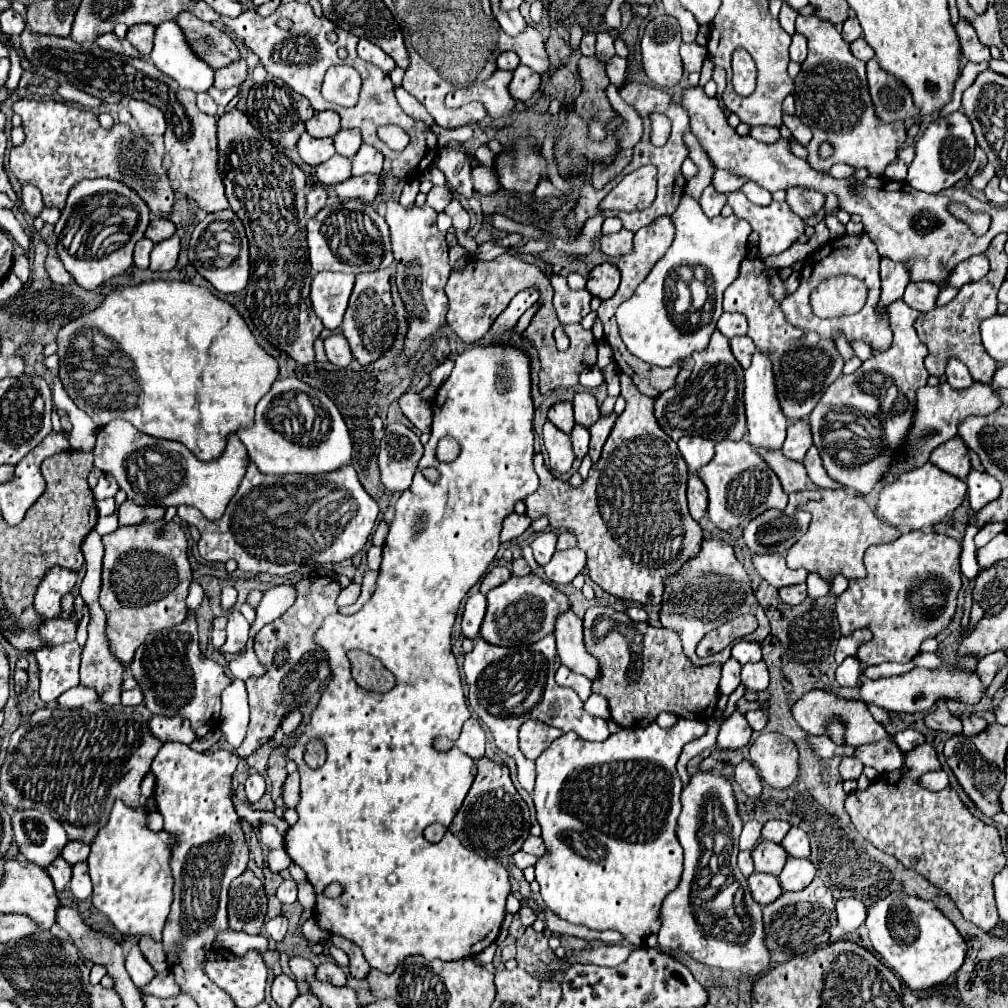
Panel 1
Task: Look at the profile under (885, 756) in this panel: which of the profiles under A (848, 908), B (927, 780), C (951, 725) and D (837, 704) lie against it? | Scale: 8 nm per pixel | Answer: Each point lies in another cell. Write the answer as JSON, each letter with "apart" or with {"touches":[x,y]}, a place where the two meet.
{"A":"apart","B":"apart","C":"apart","D":{"touches":[874,741]}}

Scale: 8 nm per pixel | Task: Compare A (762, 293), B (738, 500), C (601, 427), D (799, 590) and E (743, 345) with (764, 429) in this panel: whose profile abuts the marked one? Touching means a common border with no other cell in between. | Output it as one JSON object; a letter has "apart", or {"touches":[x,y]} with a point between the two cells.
{"A":{"touches":[774,384]},"B":{"touches":[750,443]},"C":"apart","D":"apart","E":{"touches":[751,360]}}

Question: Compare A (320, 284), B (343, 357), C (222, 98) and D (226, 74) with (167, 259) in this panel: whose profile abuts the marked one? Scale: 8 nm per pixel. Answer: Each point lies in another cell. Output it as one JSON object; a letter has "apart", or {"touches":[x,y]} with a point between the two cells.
{"A":"apart","B":"apart","C":"apart","D":"apart"}

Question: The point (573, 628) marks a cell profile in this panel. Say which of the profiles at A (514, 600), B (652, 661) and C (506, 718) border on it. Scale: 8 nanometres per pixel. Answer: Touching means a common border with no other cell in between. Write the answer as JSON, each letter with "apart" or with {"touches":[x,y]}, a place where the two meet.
{"A":{"touches":[558,618]},"B":{"touches":[589,652]},"C":{"touches":[556,645]}}

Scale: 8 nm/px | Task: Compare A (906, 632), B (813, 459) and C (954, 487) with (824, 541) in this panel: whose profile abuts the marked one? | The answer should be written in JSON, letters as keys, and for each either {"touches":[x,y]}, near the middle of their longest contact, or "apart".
{"A":{"touches":[866,552]},"B":{"touches":[832,488]},"C":{"touches":[887,523]}}

